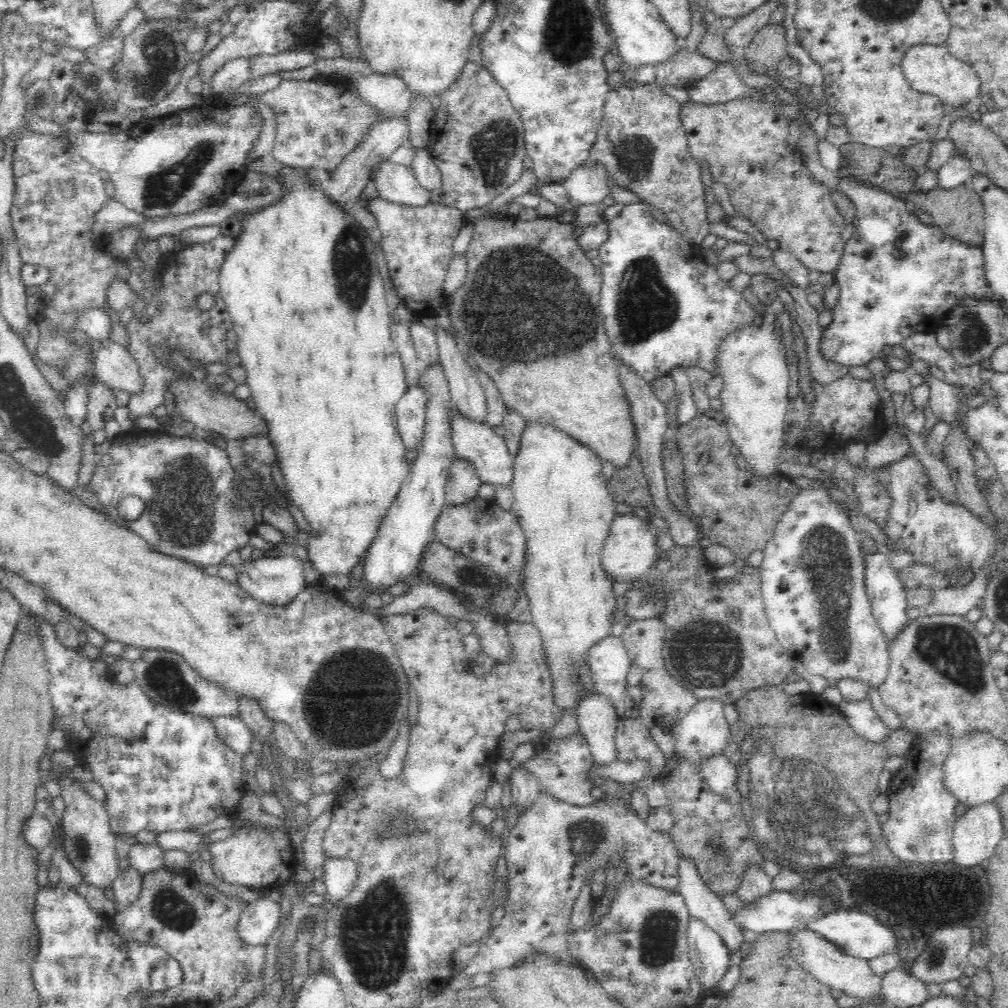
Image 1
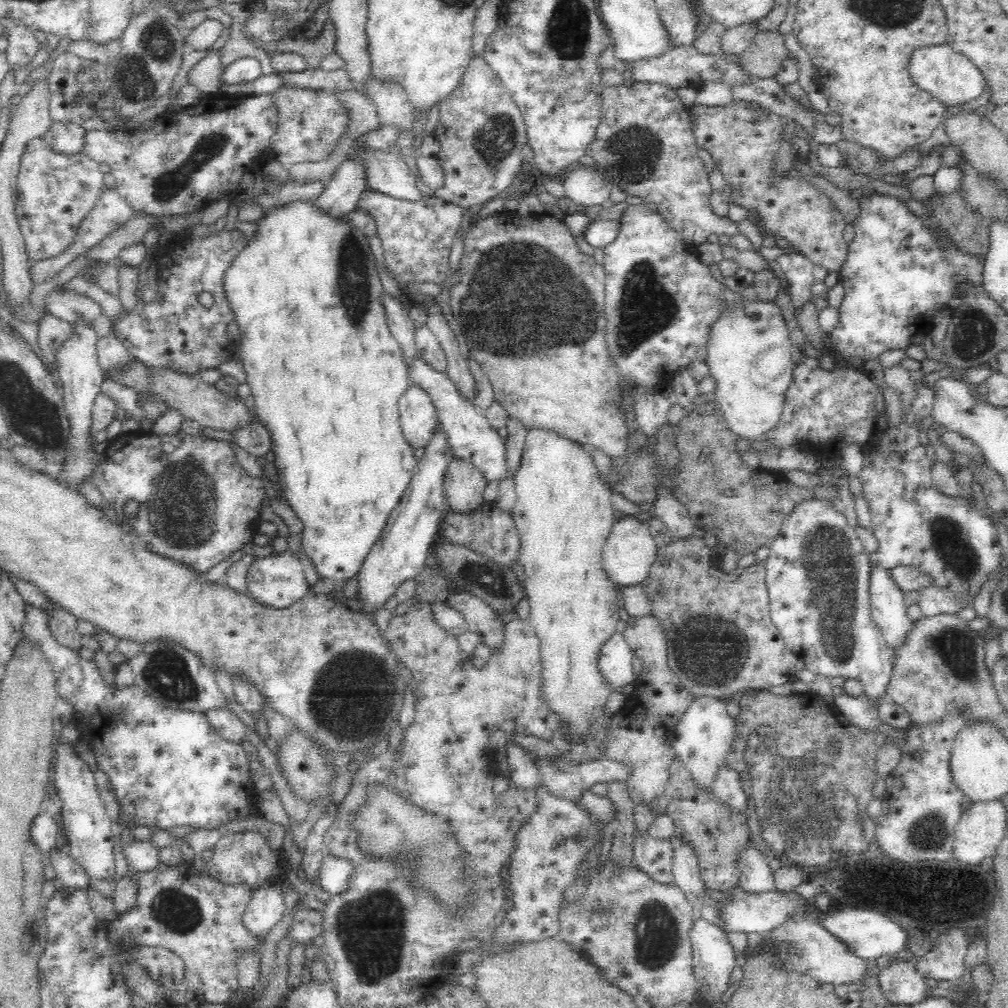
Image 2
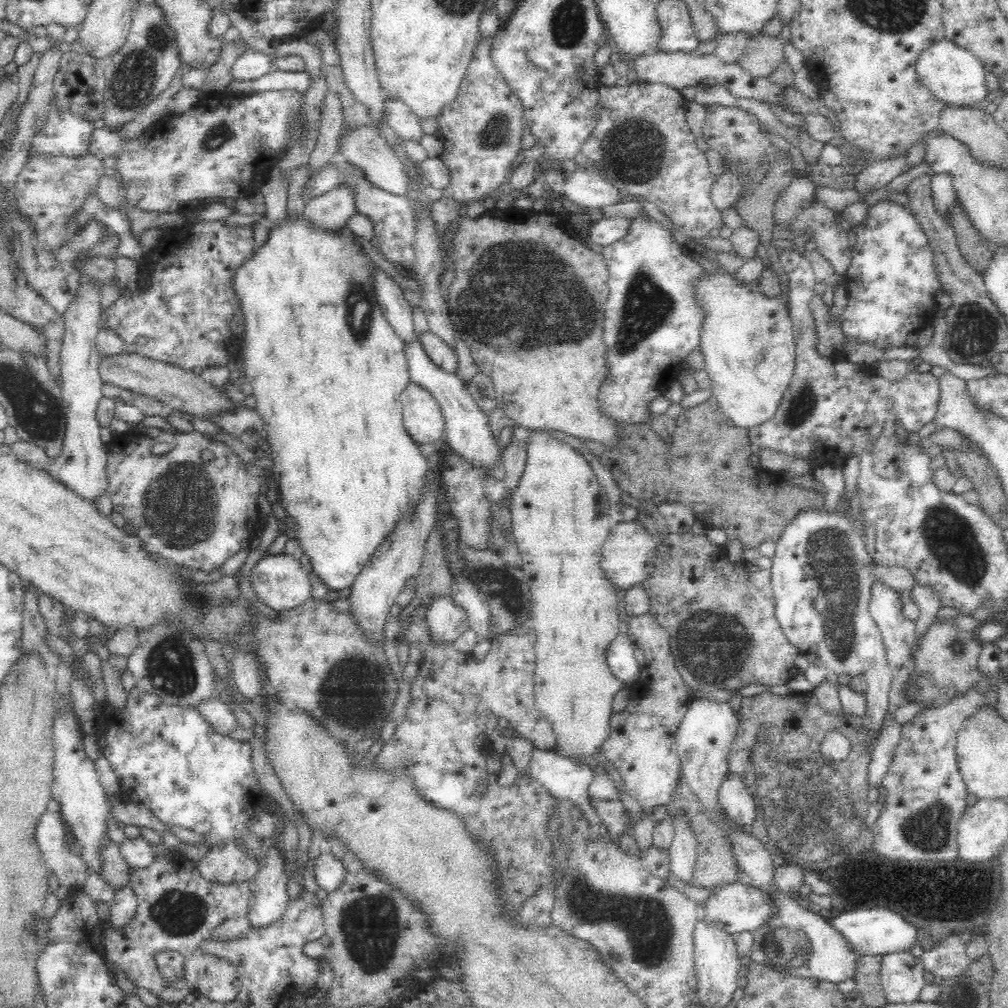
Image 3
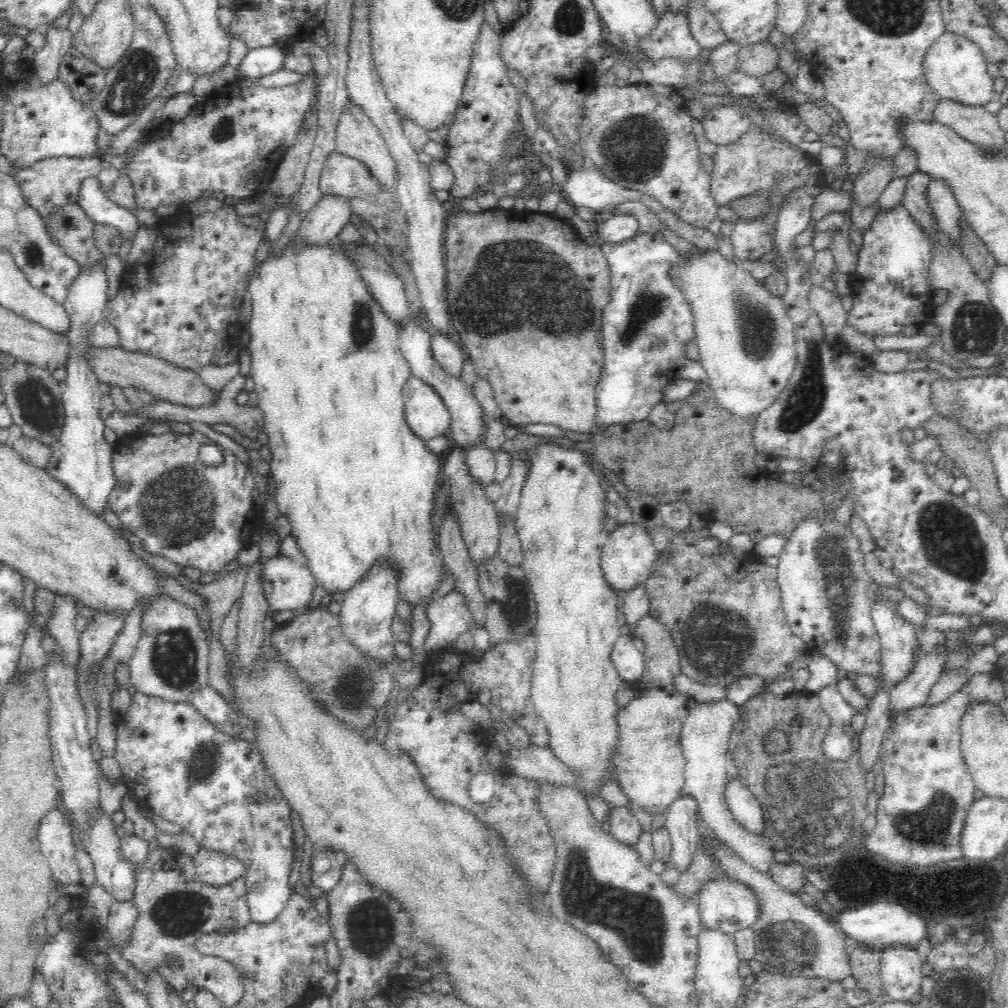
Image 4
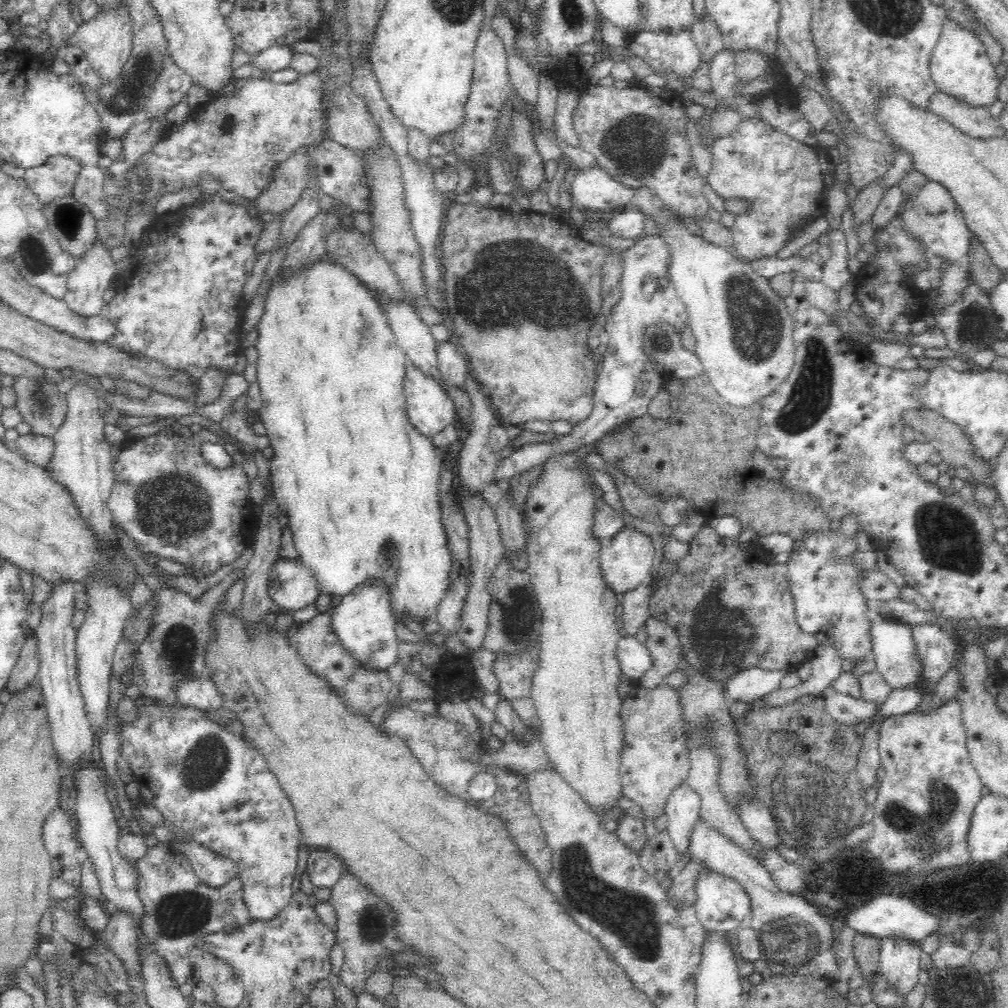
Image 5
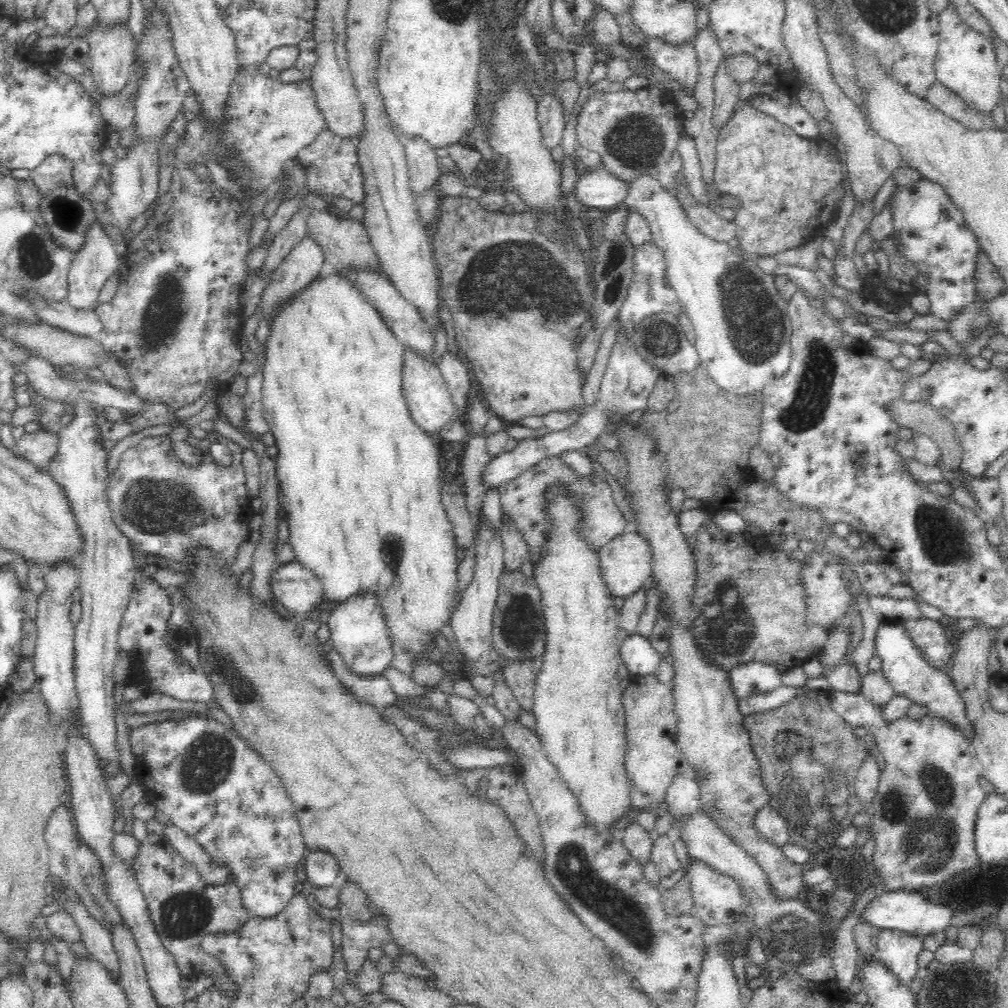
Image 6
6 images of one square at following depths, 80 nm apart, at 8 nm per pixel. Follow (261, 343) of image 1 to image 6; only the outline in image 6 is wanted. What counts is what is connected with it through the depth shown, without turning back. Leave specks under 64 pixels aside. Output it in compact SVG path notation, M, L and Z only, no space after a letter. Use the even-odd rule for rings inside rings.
M332 274L313 281L298 298L294 298L287 308L275 319L274 330L266 344L266 364L262 384L263 411L270 432L274 435L278 448L276 457L276 477L278 477L279 506L286 512L289 525L290 545L295 561L314 571L320 580L324 595L333 604L346 602L359 595L374 595L382 611L386 632L395 653L404 652L410 656L410 670L418 664L431 663L428 652L436 649L436 638L442 636L442 628L450 624L454 612L454 601L458 589L458 552L454 526L450 523L446 507L441 499L440 471L438 464L439 442L435 436L422 430L410 416L402 384L402 353L404 345L384 324L380 314L368 304L364 297L354 290L349 282Z

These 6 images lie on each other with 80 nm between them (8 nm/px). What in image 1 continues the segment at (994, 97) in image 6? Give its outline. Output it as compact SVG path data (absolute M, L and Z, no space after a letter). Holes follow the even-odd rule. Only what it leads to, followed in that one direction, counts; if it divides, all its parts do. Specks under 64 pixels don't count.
M945 44L913 47L903 59L903 72L915 91L936 96L944 106L964 106L980 95L981 79L970 64L952 55Z

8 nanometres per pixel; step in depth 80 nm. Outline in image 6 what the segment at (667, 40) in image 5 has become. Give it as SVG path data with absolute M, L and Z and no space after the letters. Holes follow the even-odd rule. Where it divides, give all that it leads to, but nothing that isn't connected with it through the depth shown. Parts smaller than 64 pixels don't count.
M649 38L649 52L653 54L657 68L668 73L671 80L676 80L686 97L693 98L696 81L699 80L699 67L694 46L670 47L662 41Z

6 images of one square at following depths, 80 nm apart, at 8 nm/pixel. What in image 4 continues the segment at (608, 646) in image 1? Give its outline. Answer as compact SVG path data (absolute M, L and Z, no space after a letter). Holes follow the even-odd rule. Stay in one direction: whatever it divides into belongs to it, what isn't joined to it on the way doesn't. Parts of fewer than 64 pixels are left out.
M632 634L621 635L616 640L611 655L611 660L621 679L631 685L646 669L644 654L636 648L634 639Z

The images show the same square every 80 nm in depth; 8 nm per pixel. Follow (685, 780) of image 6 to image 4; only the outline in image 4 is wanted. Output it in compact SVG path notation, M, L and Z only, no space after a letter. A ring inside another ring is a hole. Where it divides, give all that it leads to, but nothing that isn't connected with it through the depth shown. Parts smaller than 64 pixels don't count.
M684 793L665 810L665 829L672 841L670 866L682 872L697 852L699 804L690 793Z

